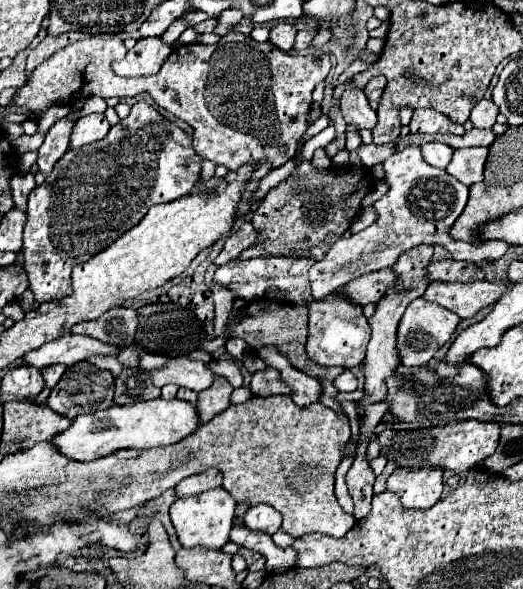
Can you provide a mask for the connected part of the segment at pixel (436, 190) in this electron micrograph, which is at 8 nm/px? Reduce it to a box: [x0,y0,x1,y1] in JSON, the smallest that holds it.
[309,146,507,300]

